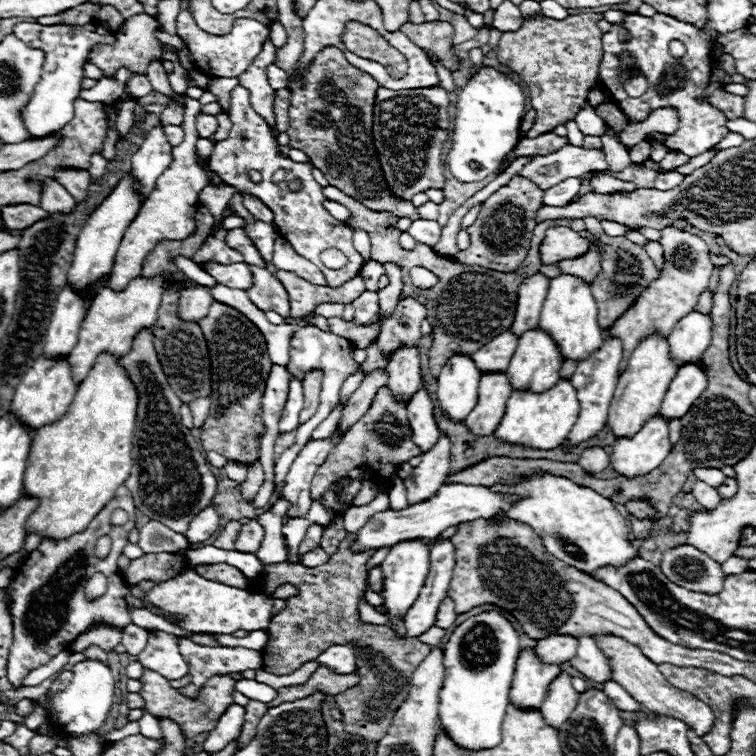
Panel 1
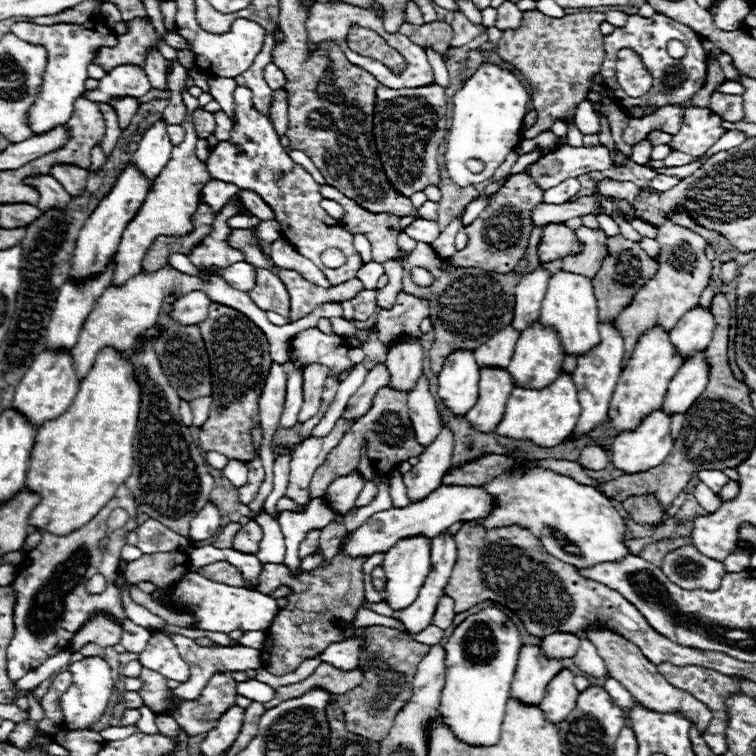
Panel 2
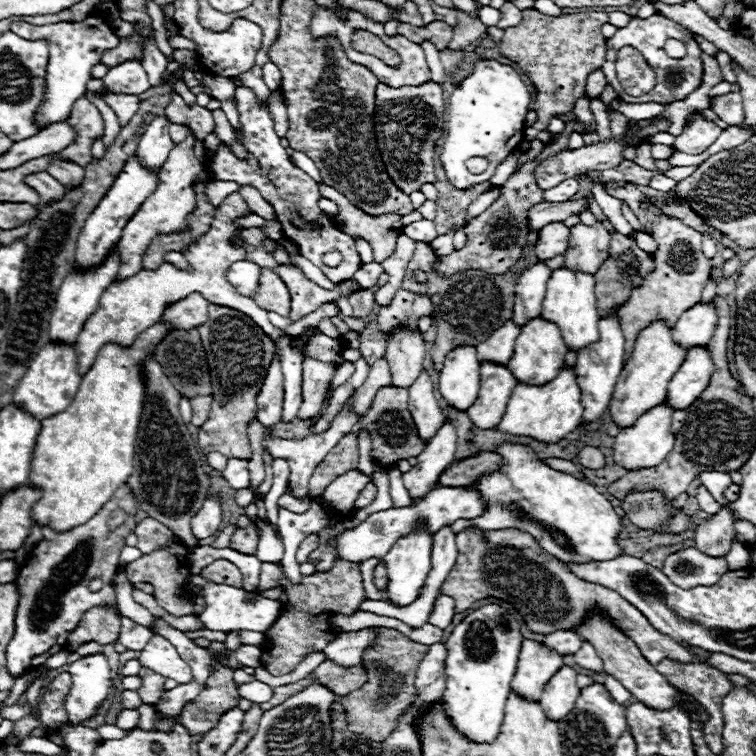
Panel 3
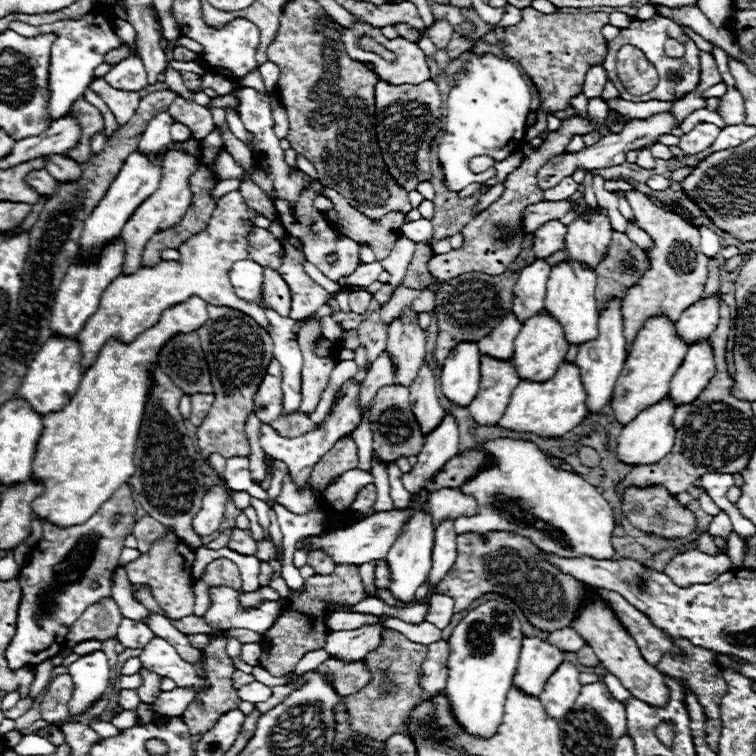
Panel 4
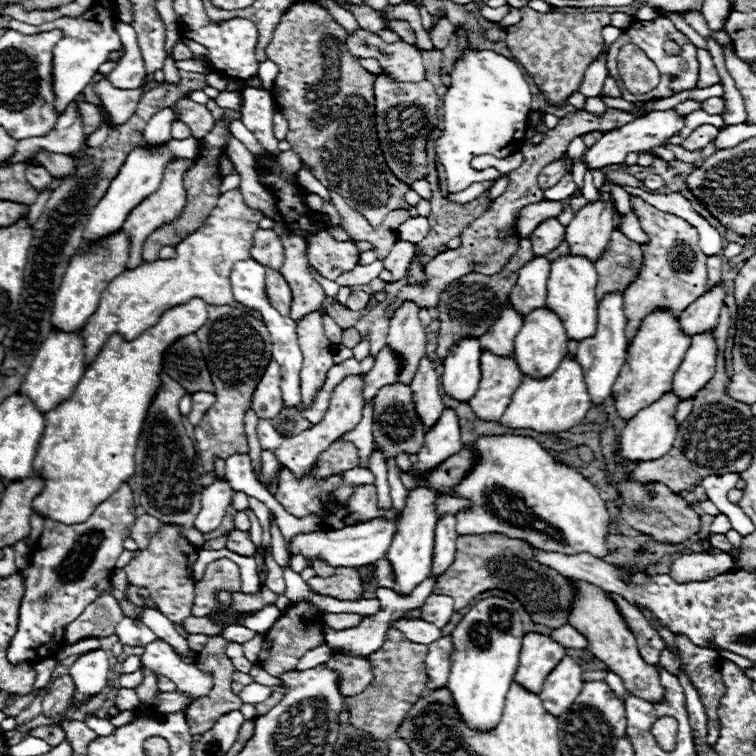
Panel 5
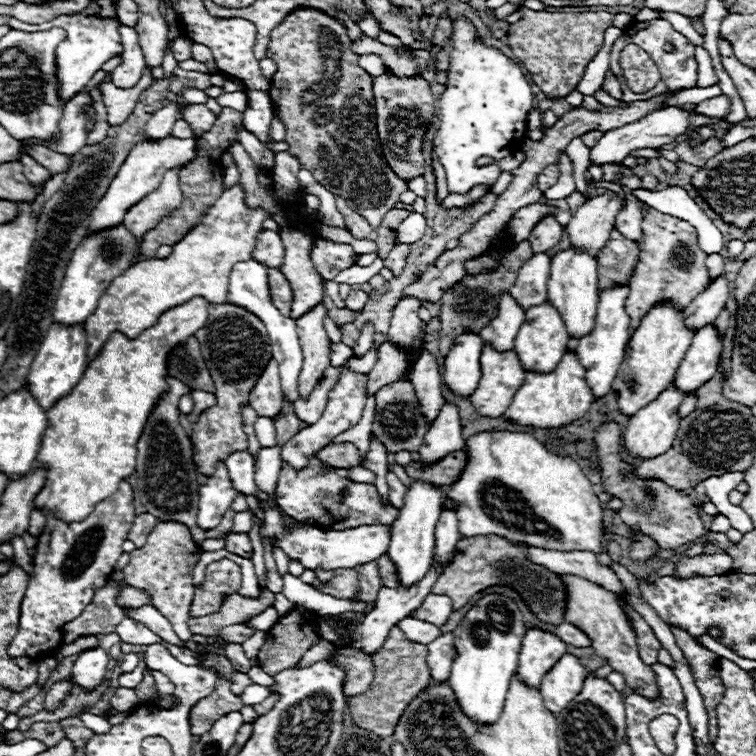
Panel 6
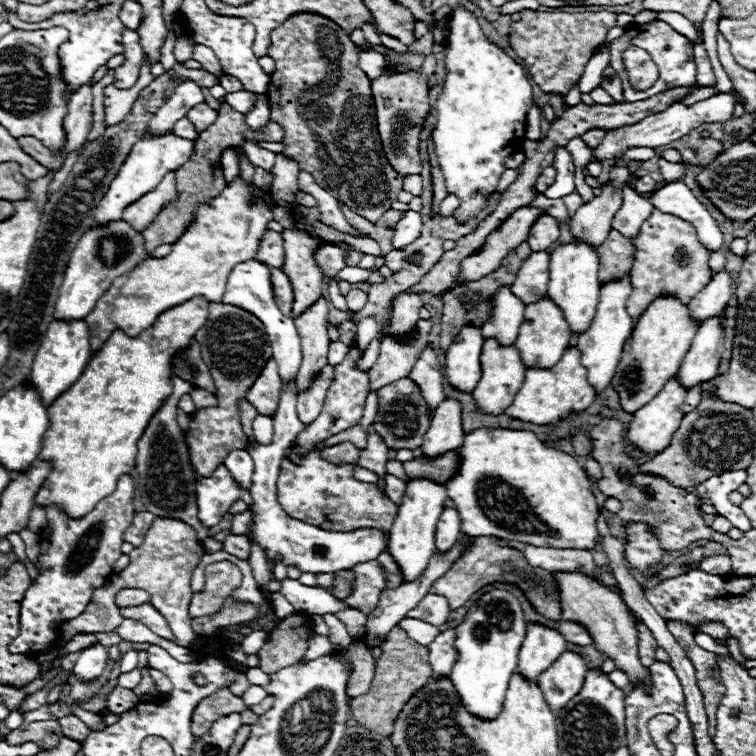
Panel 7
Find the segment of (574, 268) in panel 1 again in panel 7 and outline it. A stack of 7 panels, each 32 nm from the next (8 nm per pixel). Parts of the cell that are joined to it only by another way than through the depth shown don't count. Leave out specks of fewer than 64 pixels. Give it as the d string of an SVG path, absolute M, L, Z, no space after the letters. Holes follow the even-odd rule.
M628 148L616 162L614 162L614 166L612 166L612 170L610 170L610 180L602 186L602 194L600 196L596 196L592 202L588 202L588 204L584 204L584 206L580 206L578 210L576 210L576 214L572 216L572 222L570 222L570 226L572 226L572 234L576 236L576 238L586 238L590 244L594 244L594 246L600 246L602 242L604 242L604 238L608 236L608 232L612 230L612 226L610 226L610 220L614 218L614 214L618 212L618 208L622 206L622 188L624 188L624 184L626 184L626 180L628 180L628 162L630 160L650 160L654 156L654 150L652 148Z

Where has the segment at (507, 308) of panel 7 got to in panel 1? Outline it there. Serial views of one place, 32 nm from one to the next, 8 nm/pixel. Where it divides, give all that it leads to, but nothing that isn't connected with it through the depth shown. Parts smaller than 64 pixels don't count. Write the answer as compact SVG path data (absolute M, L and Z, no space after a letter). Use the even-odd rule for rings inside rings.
M506 330L504 334L494 336L488 344L478 348L472 358L480 372L484 370L506 370L508 362L516 350L516 334L512 330Z

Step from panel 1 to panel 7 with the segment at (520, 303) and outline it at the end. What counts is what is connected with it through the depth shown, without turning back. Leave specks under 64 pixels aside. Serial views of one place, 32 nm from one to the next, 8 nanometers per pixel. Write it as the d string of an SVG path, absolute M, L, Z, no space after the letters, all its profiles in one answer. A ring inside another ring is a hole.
M546 250L532 252L524 260L522 268L518 270L518 278L512 284L512 292L524 304L536 302L538 298L542 298L542 294L546 294L548 280L550 280L548 278L548 262L550 262L550 256Z

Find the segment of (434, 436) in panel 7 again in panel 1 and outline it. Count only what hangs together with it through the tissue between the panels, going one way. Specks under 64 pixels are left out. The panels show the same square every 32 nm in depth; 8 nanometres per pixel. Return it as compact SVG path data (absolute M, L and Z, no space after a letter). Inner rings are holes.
M440 434L438 442L420 456L422 462L412 468L412 474L404 480L408 504L424 502L444 484L450 474L450 446L448 434Z

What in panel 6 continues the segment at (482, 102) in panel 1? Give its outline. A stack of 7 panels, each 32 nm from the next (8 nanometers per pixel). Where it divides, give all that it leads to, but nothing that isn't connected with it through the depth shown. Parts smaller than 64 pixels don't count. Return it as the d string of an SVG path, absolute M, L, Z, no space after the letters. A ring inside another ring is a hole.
M460 16L458 20L452 22L452 36L450 36L450 40L452 40L452 52L450 52L450 66L448 66L448 76L446 76L448 82L446 82L444 94L442 94L440 100L438 100L440 126L438 126L436 138L434 138L434 152L436 152L436 156L438 156L438 162L444 166L446 182L448 182L448 192L454 192L454 194L466 194L468 190L472 190L472 188L478 186L478 184L486 184L486 188L492 190L492 186L496 184L498 176L502 174L502 170L500 170L500 166L498 166L496 162L500 162L502 158L506 158L506 156L510 156L510 154L522 150L522 144L520 144L520 122L522 122L522 142L524 142L524 138L526 138L526 116L528 116L528 110L532 108L532 90L530 90L530 84L528 84L528 80L526 80L524 68L522 68L520 64L516 64L512 58L508 58L506 54L502 54L500 50L496 50L496 48L486 46L484 42L480 42L480 40L478 40L478 30L476 30L476 26L474 26L474 22L472 22L470 18ZM482 156L490 156L490 158L494 158L496 162L494 162L494 164L488 164L488 166L476 166L476 160L482 158Z

